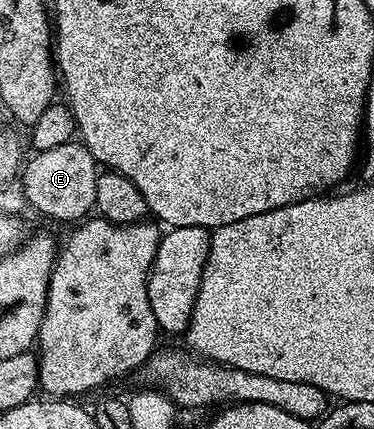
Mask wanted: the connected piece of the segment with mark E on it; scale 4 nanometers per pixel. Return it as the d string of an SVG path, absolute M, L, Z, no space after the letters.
M70 141L55 145L55 149L38 151L32 157L34 159L24 164L19 175L24 202L49 219L84 220L95 207L95 185L99 174L99 164L85 144Z

